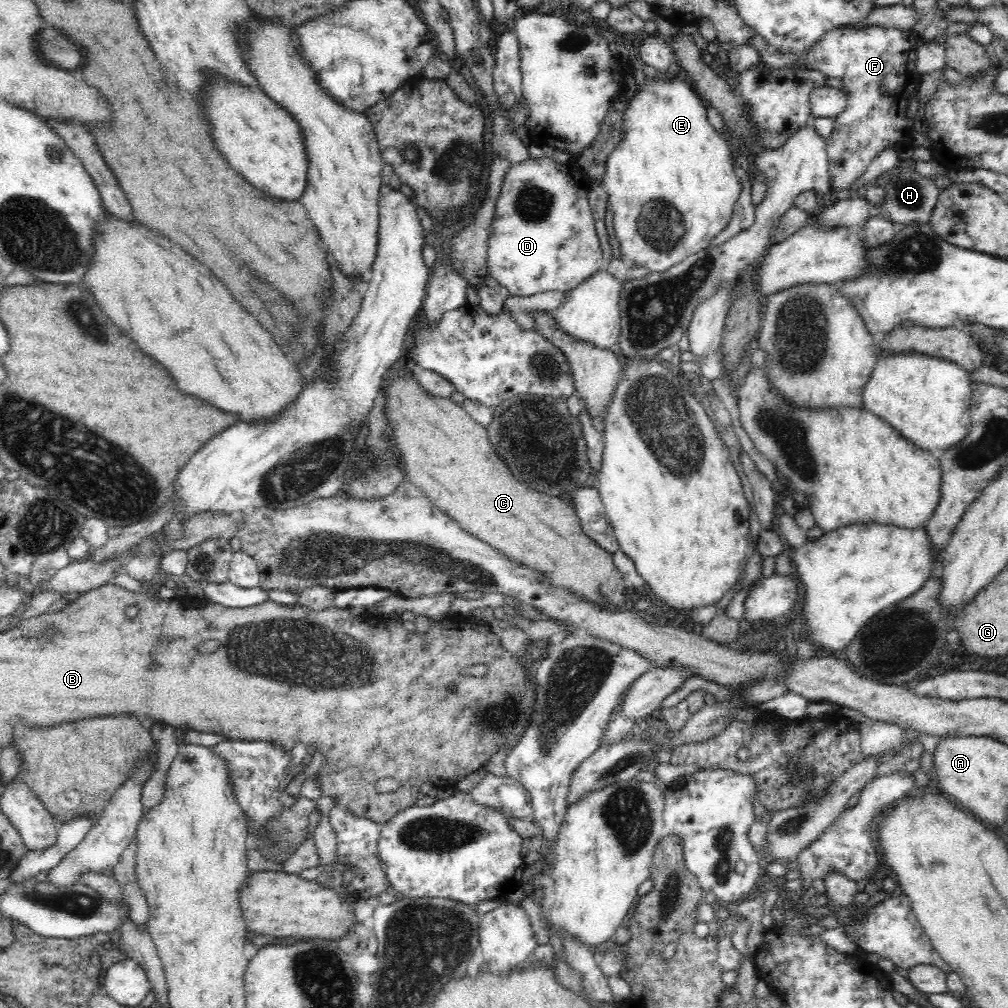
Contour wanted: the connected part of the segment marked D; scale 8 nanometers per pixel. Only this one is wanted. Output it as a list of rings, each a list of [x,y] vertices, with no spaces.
[[[531,155],[526,157],[522,164],[516,164],[506,172],[504,180],[498,195],[493,219],[489,228],[489,240],[486,255],[487,272],[501,284],[510,295],[514,296],[530,296],[540,292],[560,291],[564,293],[570,292],[576,288],[578,284],[582,284],[588,280],[594,272],[598,272],[604,268],[604,260],[602,259],[602,248],[600,247],[600,238],[597,237],[596,229],[594,228],[594,219],[592,218],[592,208],[590,207],[589,194],[593,191],[591,180],[585,176],[584,172],[577,165],[564,165],[557,163],[554,159],[548,157],[532,158]]]

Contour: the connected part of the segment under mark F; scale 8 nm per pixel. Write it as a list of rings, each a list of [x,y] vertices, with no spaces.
[[[877,26],[834,28],[823,34],[804,56],[782,54],[772,49],[759,34],[749,40],[749,45],[759,54],[759,60],[772,68],[802,66],[805,70],[819,71],[827,78],[842,80],[847,105],[835,118],[834,132],[825,142],[830,188],[835,196],[846,195],[882,150],[894,149],[898,153],[912,146],[915,120],[909,120],[907,113],[909,95],[919,92],[922,74],[916,68],[916,50],[922,42],[912,30]]]

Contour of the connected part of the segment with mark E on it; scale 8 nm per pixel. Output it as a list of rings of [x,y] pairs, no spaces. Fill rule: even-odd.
[[[645,79],[641,90],[638,87],[636,90],[638,93],[632,97],[632,100],[629,102],[629,108],[625,113],[622,140],[607,158],[606,173],[602,184],[607,191],[607,202],[613,214],[614,234],[616,234],[616,240],[620,244],[620,258],[632,266],[644,266],[650,273],[659,273],[682,262],[688,256],[696,254],[698,251],[704,251],[711,246],[712,239],[716,238],[730,224],[732,208],[734,208],[734,204],[736,204],[736,200],[738,200],[741,192],[741,180],[736,176],[733,168],[734,149],[708,122],[707,110],[709,108],[706,103],[702,103],[701,96],[693,89],[687,79],[666,79],[661,82],[654,81],[654,79]]]

